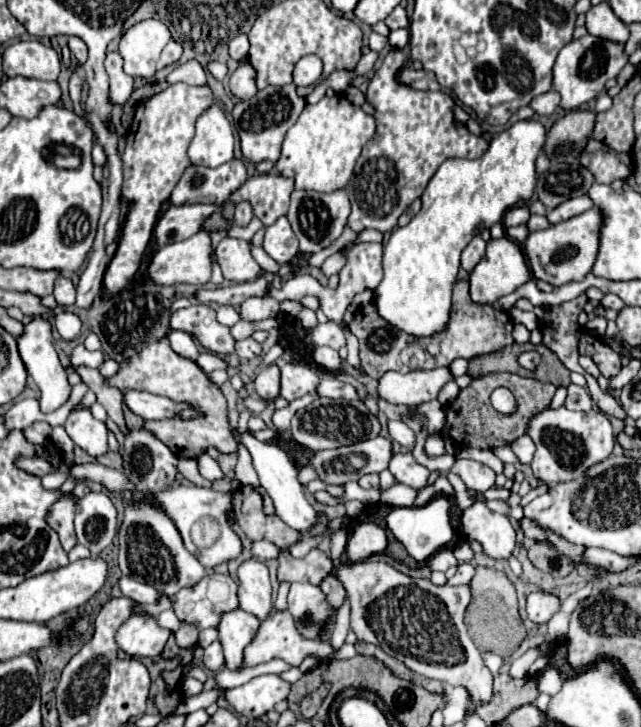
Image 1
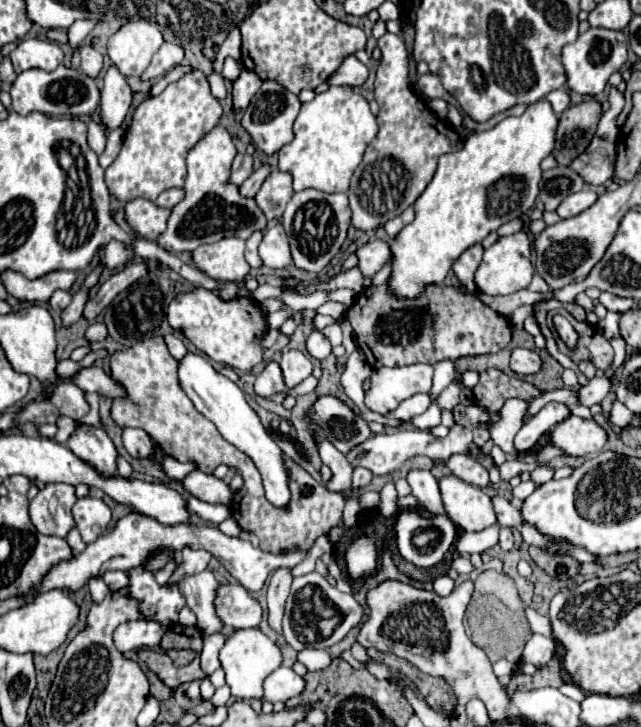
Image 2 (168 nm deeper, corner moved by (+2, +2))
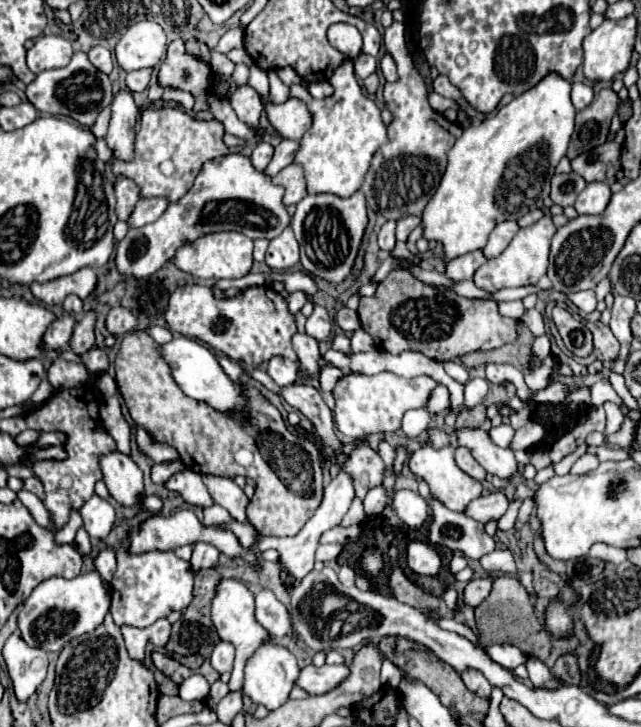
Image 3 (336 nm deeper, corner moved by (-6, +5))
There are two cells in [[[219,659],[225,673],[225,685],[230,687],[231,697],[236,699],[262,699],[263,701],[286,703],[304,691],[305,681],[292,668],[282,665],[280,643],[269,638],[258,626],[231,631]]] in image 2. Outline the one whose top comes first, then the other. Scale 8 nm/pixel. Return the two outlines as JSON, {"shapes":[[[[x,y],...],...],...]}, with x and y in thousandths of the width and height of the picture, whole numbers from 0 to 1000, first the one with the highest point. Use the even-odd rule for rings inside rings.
{"shapes":[[[[402,861],[360,868],[342,906],[351,926],[351,942],[359,945],[360,959],[368,961],[410,961],[410,939],[426,922],[440,915],[437,884],[420,878]]],[[[435,916],[413,933],[410,939],[410,964],[446,967],[452,960],[474,950],[476,937],[456,919]]]]}

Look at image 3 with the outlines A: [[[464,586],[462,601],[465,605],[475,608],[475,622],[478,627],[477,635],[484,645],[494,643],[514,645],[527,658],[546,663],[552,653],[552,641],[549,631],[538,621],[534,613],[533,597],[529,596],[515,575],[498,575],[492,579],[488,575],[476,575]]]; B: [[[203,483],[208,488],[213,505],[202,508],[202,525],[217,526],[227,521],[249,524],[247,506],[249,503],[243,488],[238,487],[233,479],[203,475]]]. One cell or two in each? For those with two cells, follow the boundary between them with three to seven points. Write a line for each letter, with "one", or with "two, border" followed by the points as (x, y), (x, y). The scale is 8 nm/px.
A: two, border (493, 579), (491, 590), (487, 597), (474, 607)
B: two, border (213, 504), (219, 504), (233, 520)

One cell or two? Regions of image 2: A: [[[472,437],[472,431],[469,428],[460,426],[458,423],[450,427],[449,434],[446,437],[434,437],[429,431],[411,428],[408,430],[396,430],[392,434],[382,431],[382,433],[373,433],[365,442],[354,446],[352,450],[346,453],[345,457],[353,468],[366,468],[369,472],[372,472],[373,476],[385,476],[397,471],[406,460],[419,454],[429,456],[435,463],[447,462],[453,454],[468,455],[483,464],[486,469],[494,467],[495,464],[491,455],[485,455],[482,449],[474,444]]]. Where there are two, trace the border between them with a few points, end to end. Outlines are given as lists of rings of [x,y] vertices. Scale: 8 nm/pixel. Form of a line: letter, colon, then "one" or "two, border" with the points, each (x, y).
A: one

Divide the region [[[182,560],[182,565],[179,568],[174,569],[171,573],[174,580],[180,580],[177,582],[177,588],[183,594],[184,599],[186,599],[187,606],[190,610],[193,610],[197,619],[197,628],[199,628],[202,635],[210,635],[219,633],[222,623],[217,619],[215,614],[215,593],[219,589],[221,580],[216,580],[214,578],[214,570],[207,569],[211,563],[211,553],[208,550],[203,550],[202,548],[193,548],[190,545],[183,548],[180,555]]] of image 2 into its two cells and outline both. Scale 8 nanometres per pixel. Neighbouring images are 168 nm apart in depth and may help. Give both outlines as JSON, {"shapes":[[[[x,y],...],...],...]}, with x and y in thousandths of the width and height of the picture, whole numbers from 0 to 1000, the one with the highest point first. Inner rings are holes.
{"shapes":[[[[296,750],[285,754],[281,766],[284,777],[267,788],[271,798],[282,798],[282,794],[290,791],[323,784],[324,777],[331,776],[329,761],[324,757],[317,757],[315,754],[304,755]]],[[[323,783],[282,794],[276,809],[290,824],[292,834],[301,839],[307,851],[307,864],[315,873],[342,871],[346,857],[335,845],[335,816],[345,798],[337,798],[334,784]]]]}

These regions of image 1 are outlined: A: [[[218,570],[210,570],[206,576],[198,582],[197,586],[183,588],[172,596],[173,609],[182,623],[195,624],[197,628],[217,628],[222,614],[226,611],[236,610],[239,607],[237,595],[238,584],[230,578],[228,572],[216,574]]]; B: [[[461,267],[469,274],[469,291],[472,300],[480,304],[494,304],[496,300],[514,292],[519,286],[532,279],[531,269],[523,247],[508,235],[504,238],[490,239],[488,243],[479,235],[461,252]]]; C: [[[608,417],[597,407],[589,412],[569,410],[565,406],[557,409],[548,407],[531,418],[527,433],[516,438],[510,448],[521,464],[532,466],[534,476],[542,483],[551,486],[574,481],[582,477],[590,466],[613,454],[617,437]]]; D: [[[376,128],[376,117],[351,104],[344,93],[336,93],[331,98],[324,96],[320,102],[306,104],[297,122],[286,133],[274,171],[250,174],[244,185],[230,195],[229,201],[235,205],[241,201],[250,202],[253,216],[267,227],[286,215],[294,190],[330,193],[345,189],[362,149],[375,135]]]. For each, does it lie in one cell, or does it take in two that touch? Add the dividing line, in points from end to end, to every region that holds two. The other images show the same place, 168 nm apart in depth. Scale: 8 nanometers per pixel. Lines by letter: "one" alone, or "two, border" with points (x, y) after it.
A: one
B: two, border (487, 243), (484, 255), (470, 274)
C: two, border (527, 433), (535, 446), (531, 464)
D: two, border (273, 171), (289, 177), (294, 182), (295, 189)

